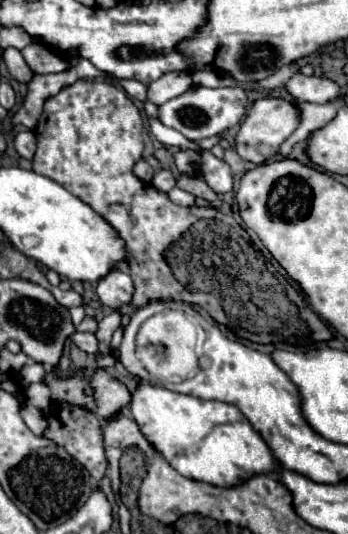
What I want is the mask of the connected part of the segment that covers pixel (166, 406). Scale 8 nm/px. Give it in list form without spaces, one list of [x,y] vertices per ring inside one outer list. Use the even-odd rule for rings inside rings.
[[[140,383],[132,391],[130,415],[154,449],[184,477],[216,487],[230,487],[236,479],[278,469],[264,439],[254,431],[238,407],[222,401],[204,401],[192,395]]]

